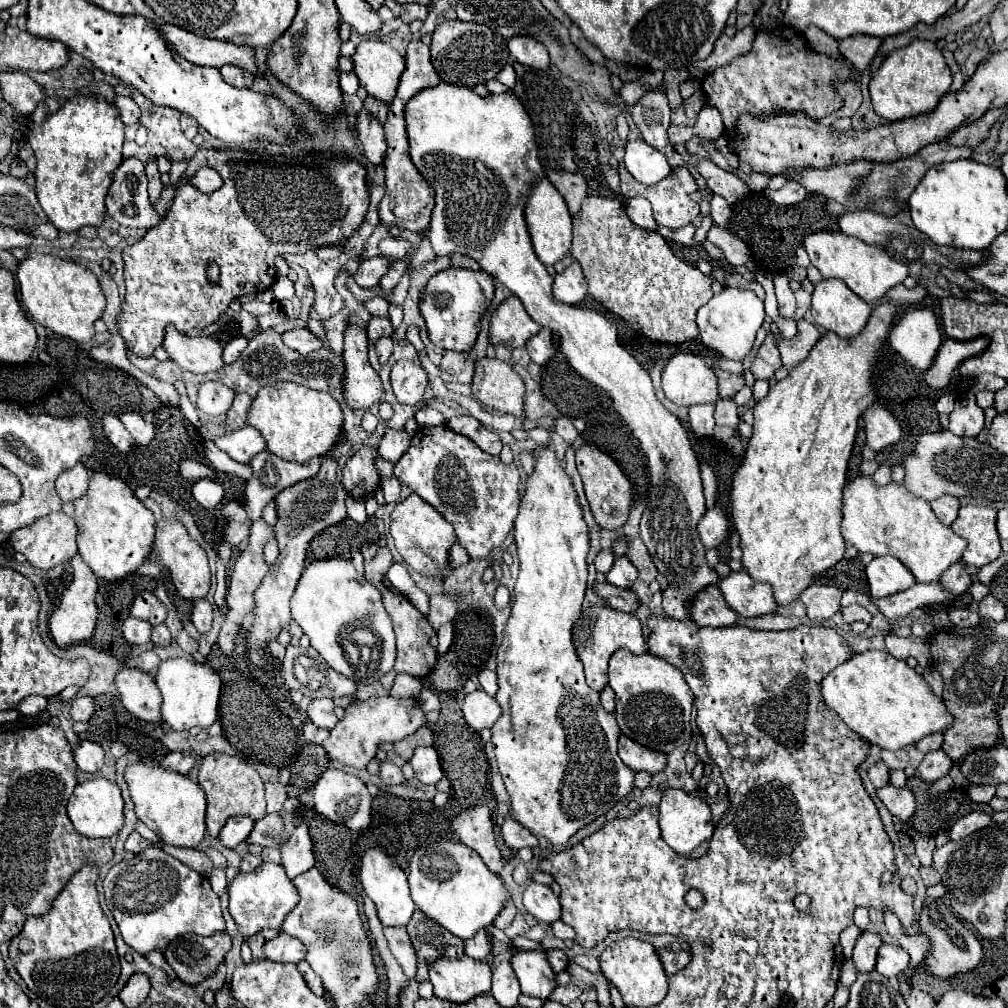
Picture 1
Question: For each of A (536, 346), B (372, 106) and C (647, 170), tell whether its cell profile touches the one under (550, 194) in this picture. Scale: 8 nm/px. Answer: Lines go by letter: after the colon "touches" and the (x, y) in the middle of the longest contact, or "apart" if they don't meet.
A: apart
B: apart
C: apart

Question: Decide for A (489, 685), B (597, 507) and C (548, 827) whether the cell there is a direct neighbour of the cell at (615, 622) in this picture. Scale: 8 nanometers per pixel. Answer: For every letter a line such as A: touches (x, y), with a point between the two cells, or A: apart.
A: apart
B: apart
C: touches (579, 656)

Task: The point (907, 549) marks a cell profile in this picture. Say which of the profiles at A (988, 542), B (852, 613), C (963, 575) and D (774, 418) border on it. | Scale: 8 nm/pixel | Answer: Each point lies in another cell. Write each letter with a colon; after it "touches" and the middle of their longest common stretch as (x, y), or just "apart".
A: touches (961, 537)
B: apart
C: touches (947, 568)
D: touches (841, 514)

